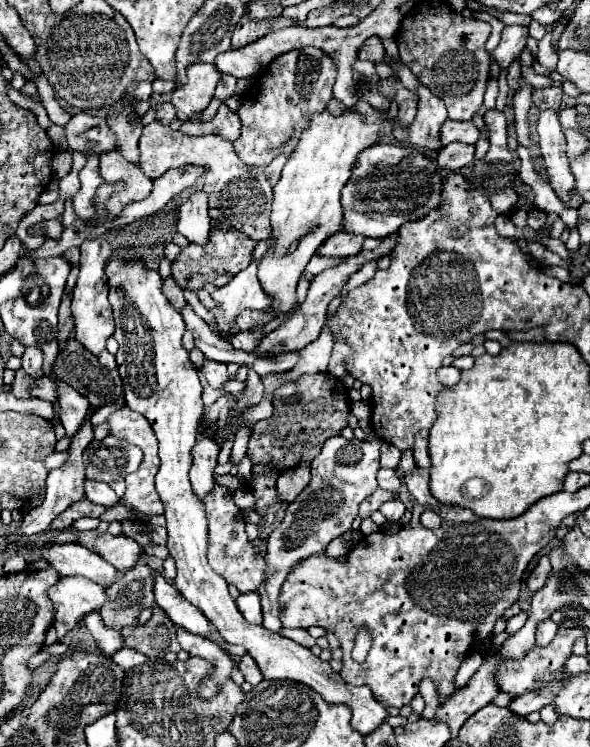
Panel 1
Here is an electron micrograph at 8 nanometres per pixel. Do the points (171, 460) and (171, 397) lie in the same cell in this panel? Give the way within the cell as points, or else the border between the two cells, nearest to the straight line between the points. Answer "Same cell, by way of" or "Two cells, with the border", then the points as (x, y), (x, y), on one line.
Same cell, by way of (164, 425)

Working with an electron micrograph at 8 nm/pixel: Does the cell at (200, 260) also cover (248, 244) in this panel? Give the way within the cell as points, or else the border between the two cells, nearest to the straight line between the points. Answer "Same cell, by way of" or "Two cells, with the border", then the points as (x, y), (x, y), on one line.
Same cell, by way of (230, 264)

